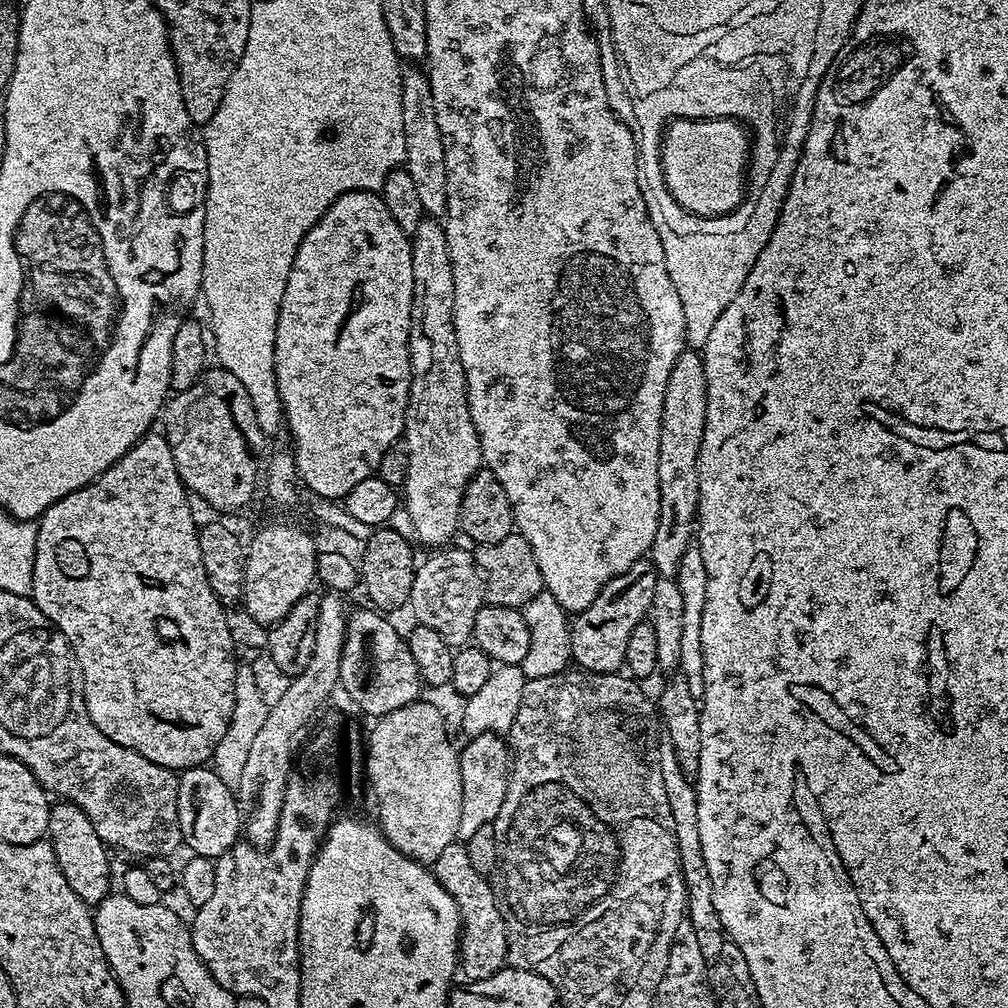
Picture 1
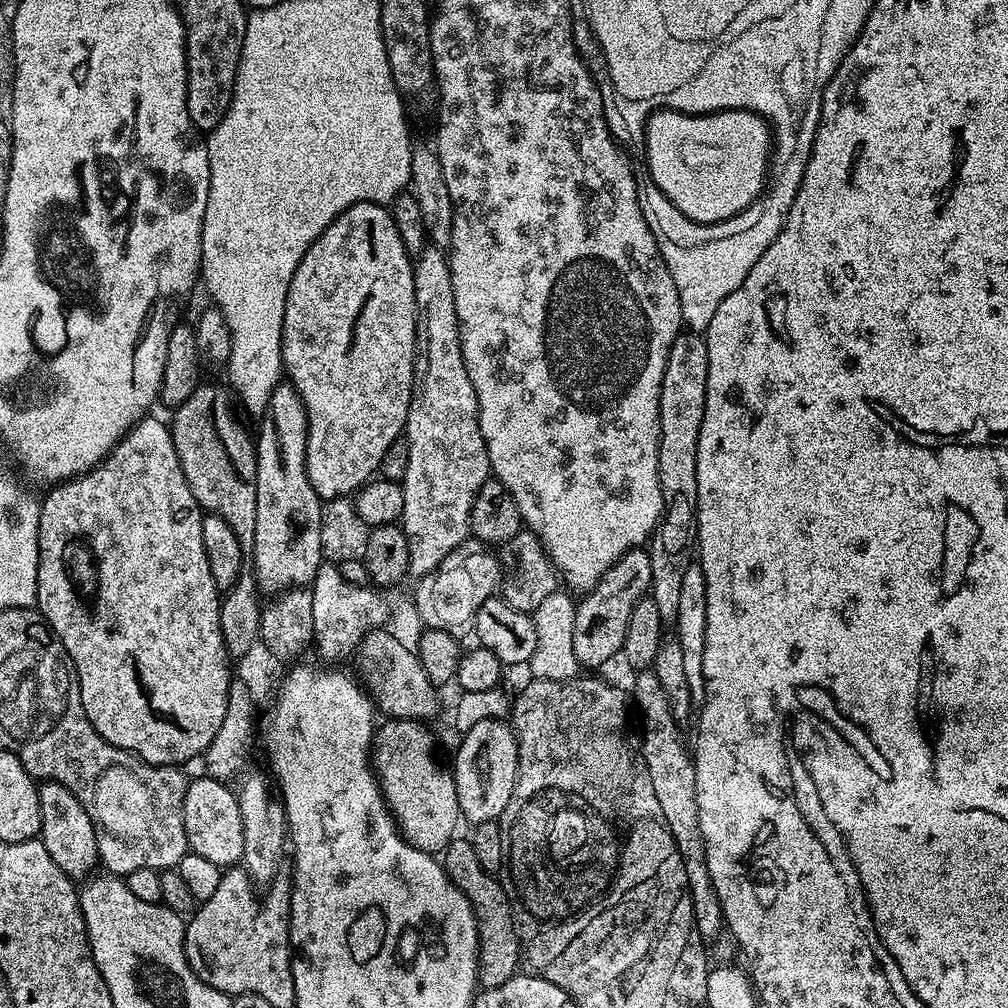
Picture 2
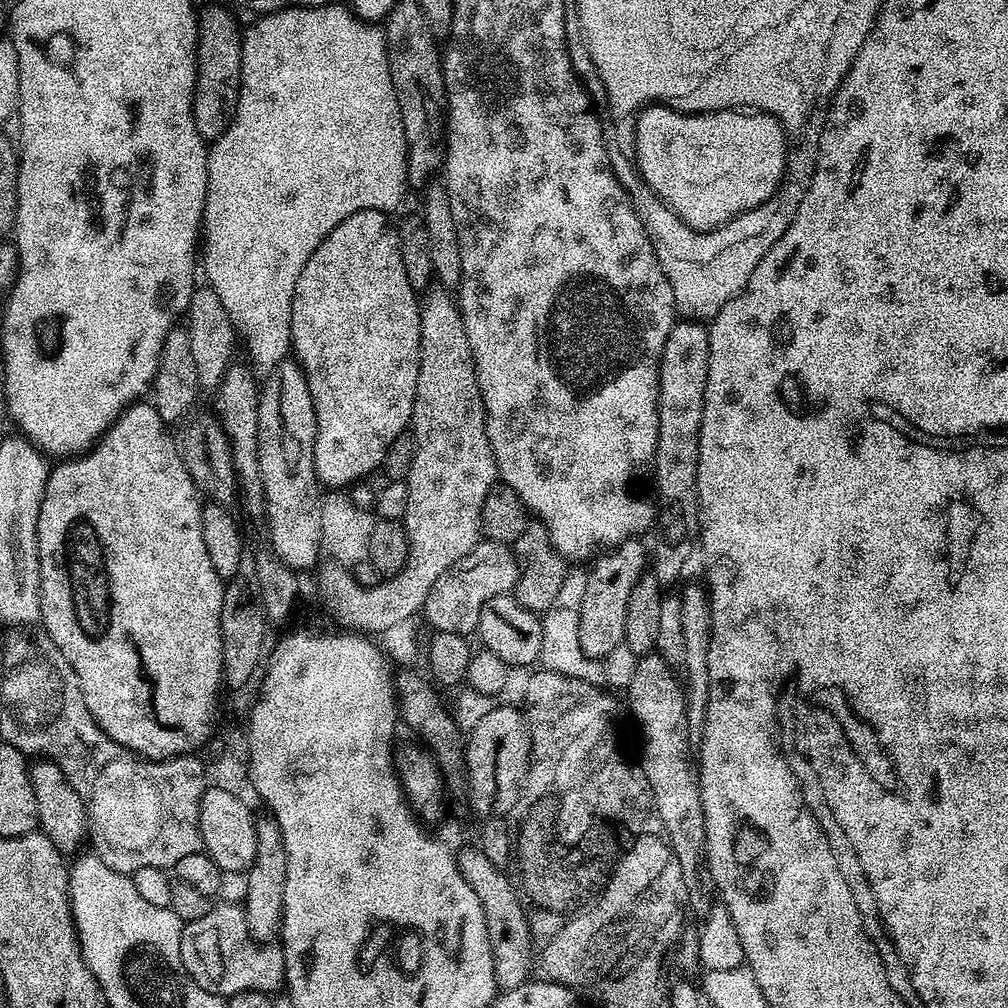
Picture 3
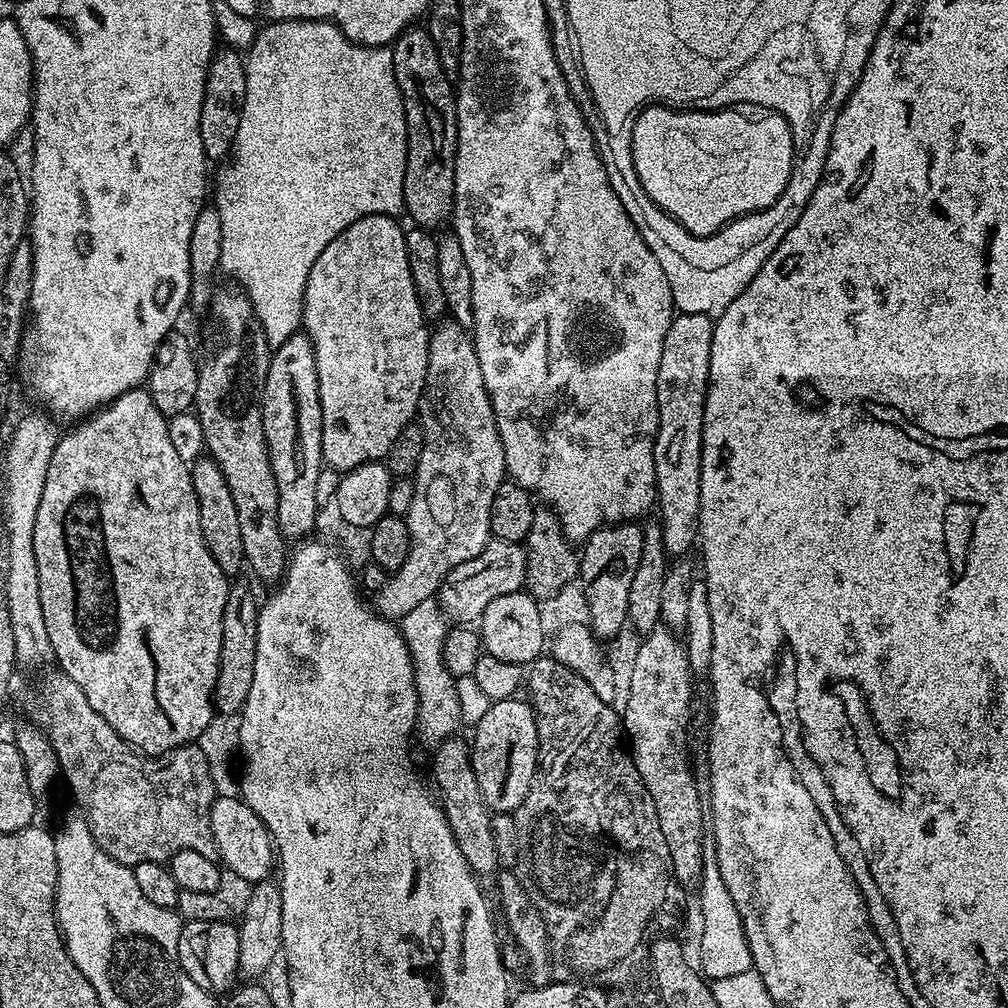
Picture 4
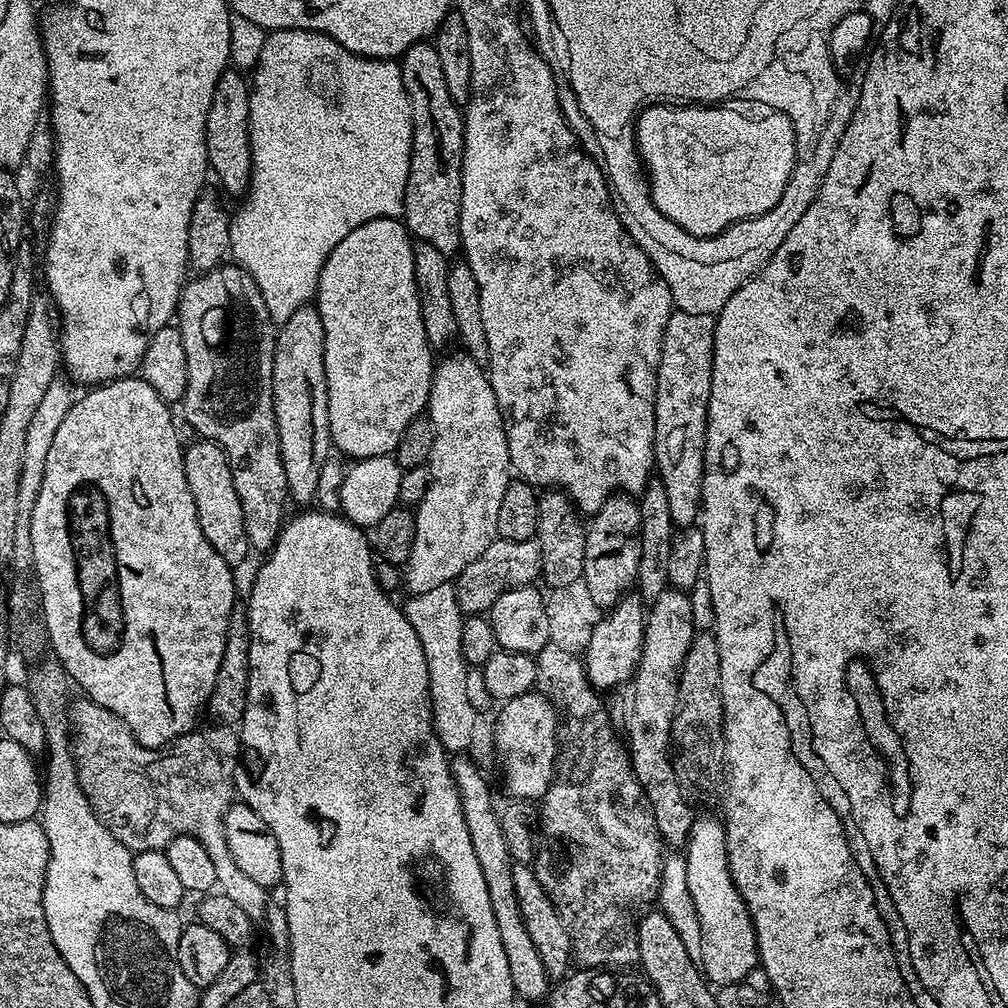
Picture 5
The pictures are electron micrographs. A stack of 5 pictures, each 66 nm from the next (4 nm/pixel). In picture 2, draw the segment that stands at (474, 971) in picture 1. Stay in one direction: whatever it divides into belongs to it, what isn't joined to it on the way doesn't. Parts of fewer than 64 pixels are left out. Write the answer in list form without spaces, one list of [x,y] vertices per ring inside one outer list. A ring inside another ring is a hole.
[[[454,838],[448,843],[448,847],[442,853],[442,863],[454,886],[458,886],[458,890],[462,890],[462,894],[466,894],[466,898],[472,903],[474,926],[480,939],[479,983],[484,988],[502,986],[502,982],[517,975],[519,968],[516,967],[521,967],[522,964],[520,939],[512,917],[514,904],[503,883],[493,873],[482,870],[478,854],[474,854],[471,839],[460,839]]]

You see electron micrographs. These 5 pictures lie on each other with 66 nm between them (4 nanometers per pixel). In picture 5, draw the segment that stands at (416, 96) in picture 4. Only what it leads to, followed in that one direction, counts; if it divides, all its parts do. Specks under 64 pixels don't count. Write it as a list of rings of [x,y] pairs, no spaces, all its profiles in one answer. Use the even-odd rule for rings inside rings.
[[[428,42],[412,44],[398,60],[402,74],[402,86],[406,86],[406,98],[410,102],[410,118],[412,119],[412,153],[410,154],[410,174],[406,178],[404,191],[404,215],[402,223],[419,243],[434,246],[443,256],[451,257],[452,252],[459,253],[460,246],[460,207],[462,206],[462,158],[464,157],[464,118],[461,109],[450,98],[450,90],[446,90],[446,78],[442,75],[442,62],[438,59],[438,50]]]

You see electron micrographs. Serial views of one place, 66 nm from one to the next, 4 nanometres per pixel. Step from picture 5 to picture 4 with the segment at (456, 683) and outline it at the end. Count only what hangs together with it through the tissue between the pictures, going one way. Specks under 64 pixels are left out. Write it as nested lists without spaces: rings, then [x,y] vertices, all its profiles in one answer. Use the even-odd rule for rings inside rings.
[[[427,599],[414,606],[400,621],[400,629],[410,650],[415,670],[416,692],[419,694],[417,735],[430,748],[437,748],[441,742],[451,739],[463,725],[462,708],[459,703],[456,679],[445,668],[444,646],[448,619],[441,610],[439,601]]]

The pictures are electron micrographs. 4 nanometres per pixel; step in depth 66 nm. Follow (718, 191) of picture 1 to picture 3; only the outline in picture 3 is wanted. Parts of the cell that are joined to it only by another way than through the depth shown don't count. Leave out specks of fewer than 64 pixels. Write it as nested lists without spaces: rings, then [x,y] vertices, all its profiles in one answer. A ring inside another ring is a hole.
[[[648,106],[637,115],[634,121],[635,133],[635,151],[636,151],[636,167],[639,169],[641,178],[650,186],[650,190],[654,190],[654,194],[659,200],[664,201],[669,208],[674,210],[674,214],[686,226],[690,226],[696,232],[712,232],[715,228],[719,228],[721,224],[735,220],[736,217],[742,215],[743,212],[754,210],[758,206],[762,206],[762,202],[766,202],[776,193],[780,186],[780,181],[784,178],[784,170],[788,167],[788,146],[789,143],[784,135],[784,125],[774,116],[769,116],[767,112],[757,112],[755,110],[725,110],[722,112],[678,112],[671,106]],[[700,168],[720,168],[720,176],[724,180],[728,180],[728,184],[715,184],[712,180],[703,180],[702,177],[696,176],[700,172]]]

